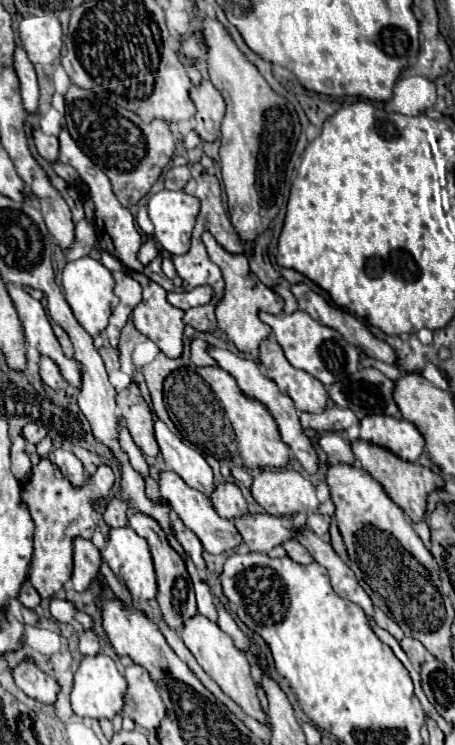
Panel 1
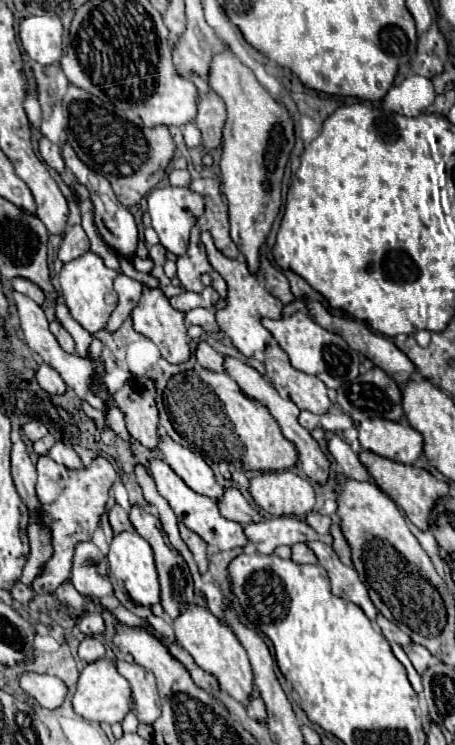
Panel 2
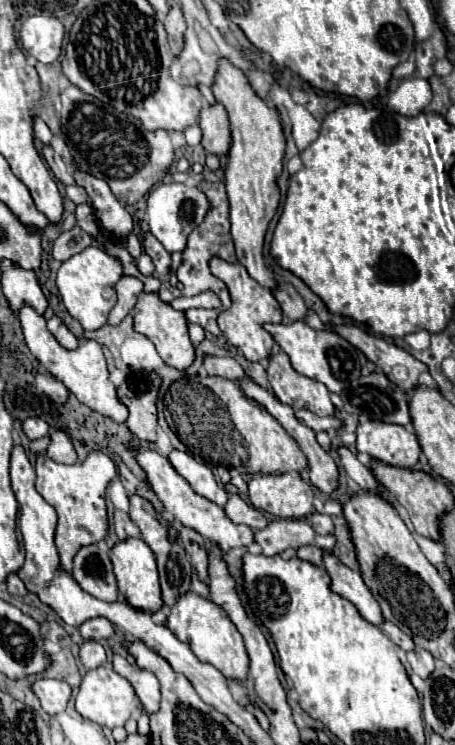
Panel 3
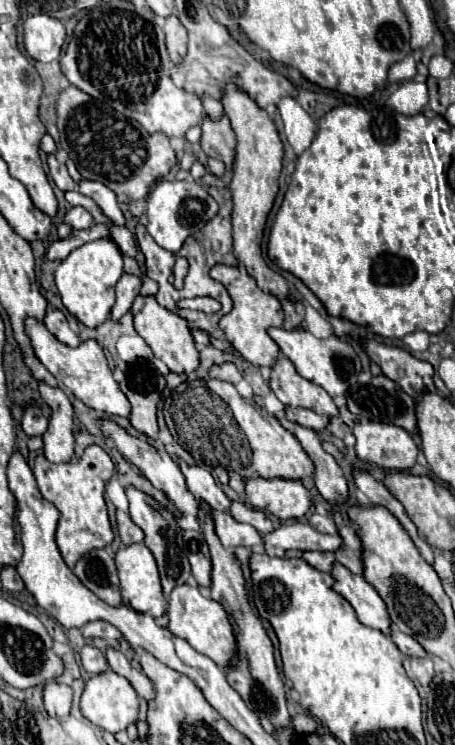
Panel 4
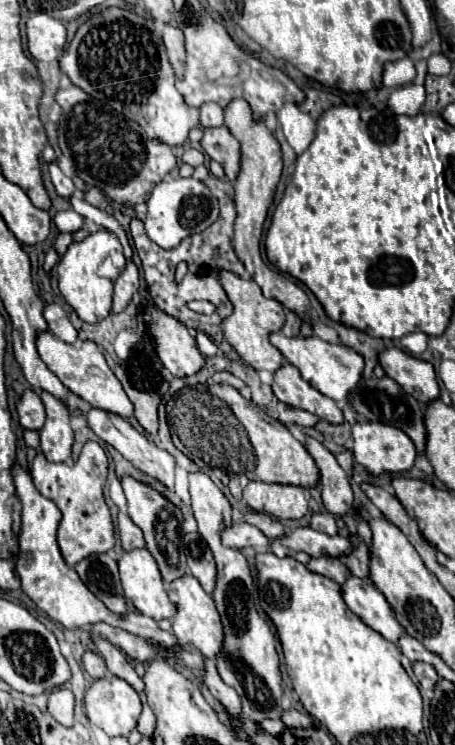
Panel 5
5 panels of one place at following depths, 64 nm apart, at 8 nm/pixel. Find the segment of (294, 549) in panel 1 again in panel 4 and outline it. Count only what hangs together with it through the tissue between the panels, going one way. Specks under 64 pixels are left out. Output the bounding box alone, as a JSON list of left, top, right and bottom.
[304,552,336,572]

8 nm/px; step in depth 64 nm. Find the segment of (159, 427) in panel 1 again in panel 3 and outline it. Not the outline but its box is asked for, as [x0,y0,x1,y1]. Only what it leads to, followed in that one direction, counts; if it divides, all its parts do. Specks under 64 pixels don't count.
[168,450,228,506]

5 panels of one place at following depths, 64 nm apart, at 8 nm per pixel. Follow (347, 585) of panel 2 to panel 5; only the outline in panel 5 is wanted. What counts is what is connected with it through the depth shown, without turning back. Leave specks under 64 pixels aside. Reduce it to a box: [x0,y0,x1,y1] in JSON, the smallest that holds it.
[342,576,404,644]

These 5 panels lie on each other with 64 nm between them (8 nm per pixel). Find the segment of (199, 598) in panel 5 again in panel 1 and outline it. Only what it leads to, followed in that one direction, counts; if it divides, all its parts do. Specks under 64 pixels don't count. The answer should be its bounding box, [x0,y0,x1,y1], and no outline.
[180,614,266,722]

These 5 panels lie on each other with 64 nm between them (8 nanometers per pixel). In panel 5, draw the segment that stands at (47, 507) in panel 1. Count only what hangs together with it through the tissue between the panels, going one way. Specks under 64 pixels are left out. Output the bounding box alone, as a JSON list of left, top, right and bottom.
[30,442,116,566]

